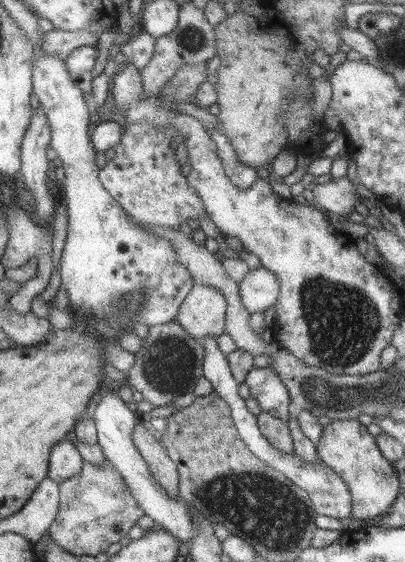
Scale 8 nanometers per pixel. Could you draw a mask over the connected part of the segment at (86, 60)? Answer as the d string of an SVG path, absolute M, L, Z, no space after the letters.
M86 45L78 46L78 48L74 48L64 60L70 79L78 85L78 88L80 88L84 94L83 97L89 112L94 112L97 105L94 102L92 91L90 91L92 68L94 68L94 62L96 62L96 54L97 52L94 50L94 47Z

